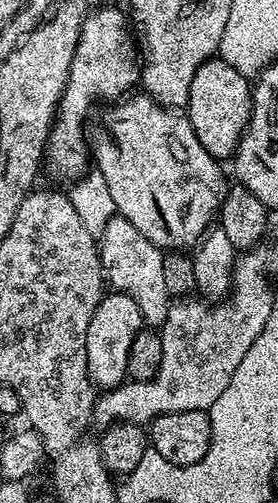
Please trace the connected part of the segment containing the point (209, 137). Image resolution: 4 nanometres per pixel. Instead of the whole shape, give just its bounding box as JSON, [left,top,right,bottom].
[187,56,253,160]

